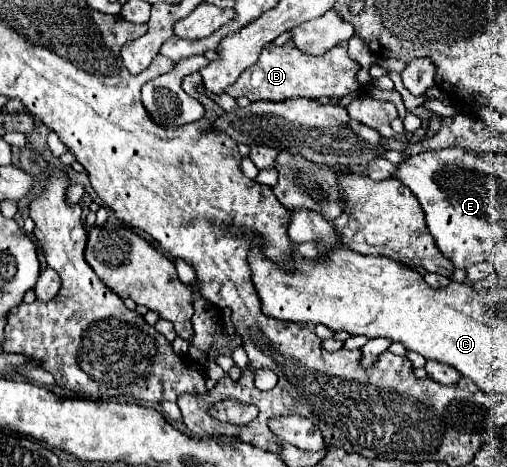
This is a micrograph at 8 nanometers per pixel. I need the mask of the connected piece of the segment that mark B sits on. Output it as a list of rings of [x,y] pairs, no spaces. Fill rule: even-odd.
[[[269,43],[261,49],[259,61],[253,67],[247,67],[237,83],[229,85],[225,89],[227,95],[233,99],[237,97],[247,97],[249,101],[285,101],[291,97],[309,97],[309,99],[319,99],[319,97],[329,97],[329,99],[339,99],[345,95],[361,93],[365,87],[357,83],[357,73],[361,65],[353,61],[347,55],[347,43],[339,43],[325,55],[307,55],[299,51],[293,43],[285,43],[281,47]]]

